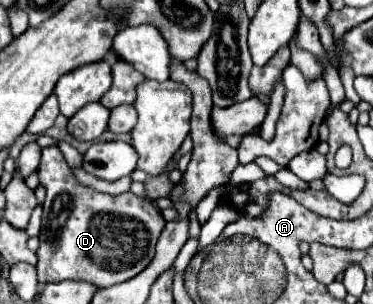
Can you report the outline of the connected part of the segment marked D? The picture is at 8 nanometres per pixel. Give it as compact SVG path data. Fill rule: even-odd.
M58 147L42 149L38 179L46 189L36 265L42 285L80 279L98 287L110 287L136 277L150 265L156 253L156 241L166 225L150 201L130 191L106 195L80 185Z

